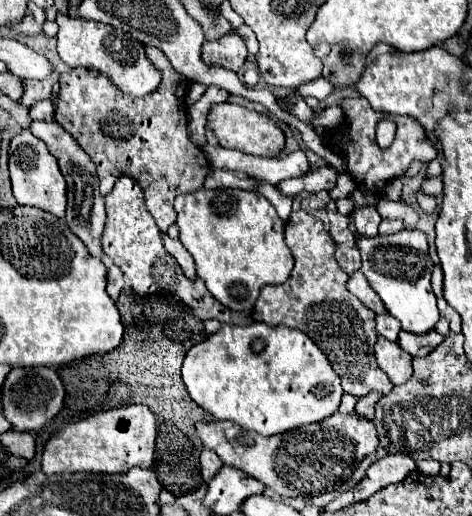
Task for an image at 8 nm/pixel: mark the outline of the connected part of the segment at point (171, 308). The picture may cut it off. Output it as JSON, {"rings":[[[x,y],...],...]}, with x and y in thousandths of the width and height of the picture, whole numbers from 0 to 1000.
{"rings":[[[273,556],[256,564],[248,595],[265,630],[261,665],[231,684],[125,711],[125,731],[138,746],[138,785],[121,812],[91,831],[87,843],[74,843],[83,874],[95,866],[108,839],[133,824],[256,785],[307,781],[333,808],[333,839],[413,839],[413,820],[434,812],[434,797],[400,769],[383,738],[392,684],[439,653],[430,622],[413,618],[379,579],[362,579],[358,572],[294,576]]]}

